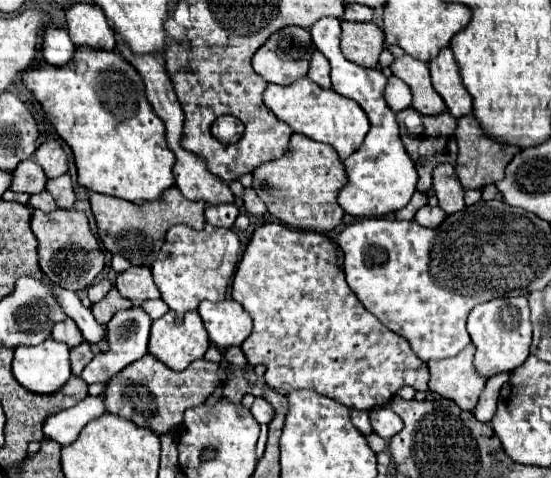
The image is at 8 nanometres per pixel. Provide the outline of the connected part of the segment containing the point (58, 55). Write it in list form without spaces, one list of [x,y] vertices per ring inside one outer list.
[[[48,25],[44,29],[44,35],[42,35],[42,57],[50,65],[56,65],[56,67],[66,65],[72,59],[74,51],[76,51],[76,45],[68,37],[66,29],[60,29],[60,27],[54,27],[54,25]]]

